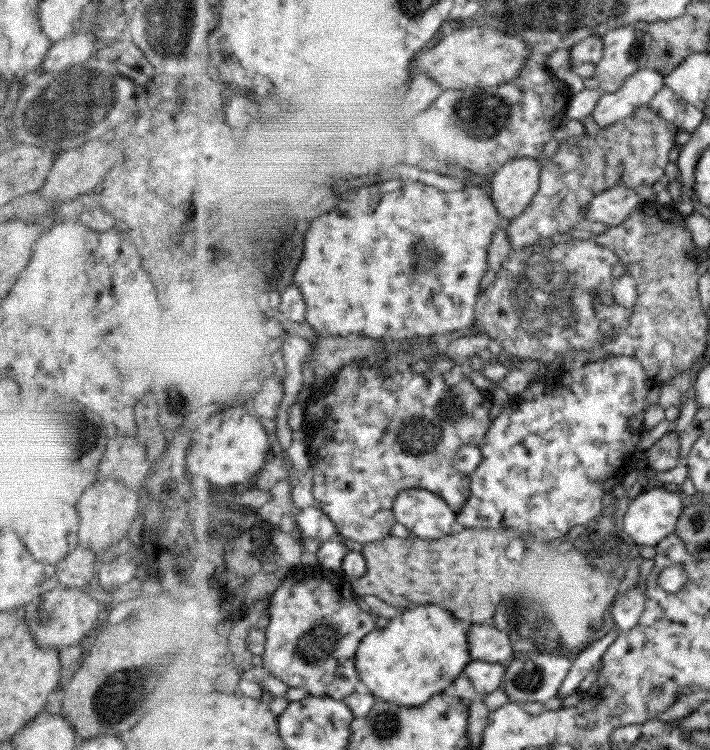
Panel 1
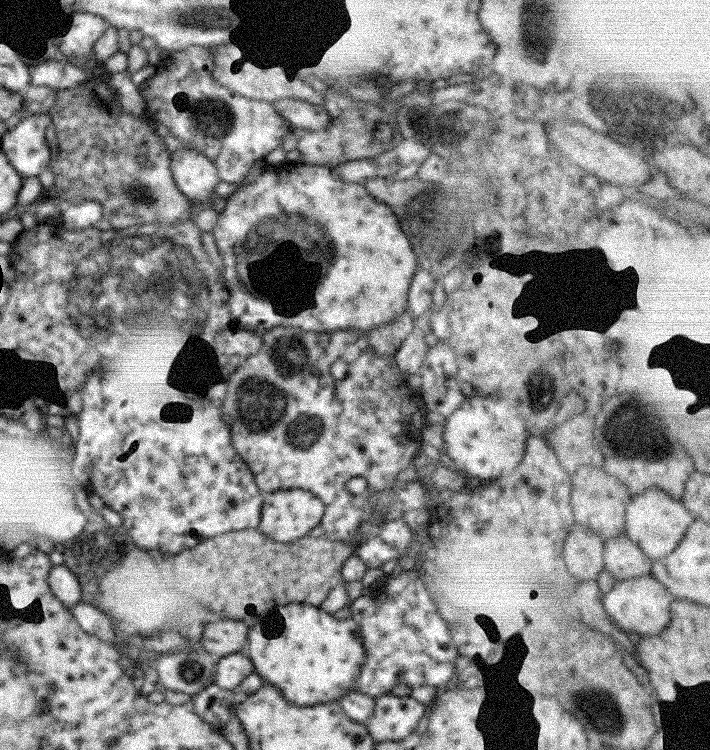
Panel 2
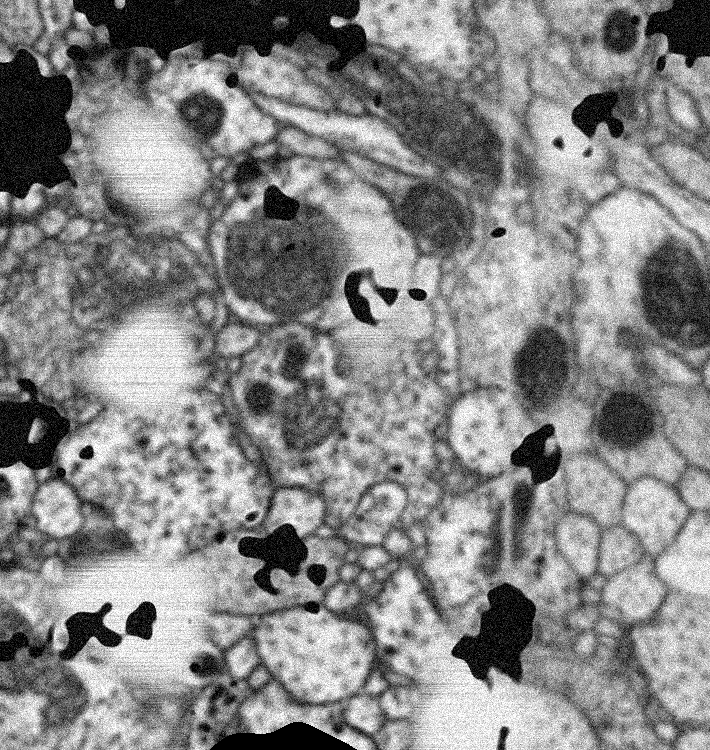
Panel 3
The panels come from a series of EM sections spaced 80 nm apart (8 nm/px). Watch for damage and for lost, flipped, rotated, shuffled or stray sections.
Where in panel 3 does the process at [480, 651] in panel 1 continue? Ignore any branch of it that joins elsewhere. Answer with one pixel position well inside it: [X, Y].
[224, 630]

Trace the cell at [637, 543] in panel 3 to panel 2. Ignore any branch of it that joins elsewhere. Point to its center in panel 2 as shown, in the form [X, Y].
[625, 559]

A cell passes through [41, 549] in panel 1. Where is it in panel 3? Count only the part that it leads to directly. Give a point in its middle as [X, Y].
[654, 511]

